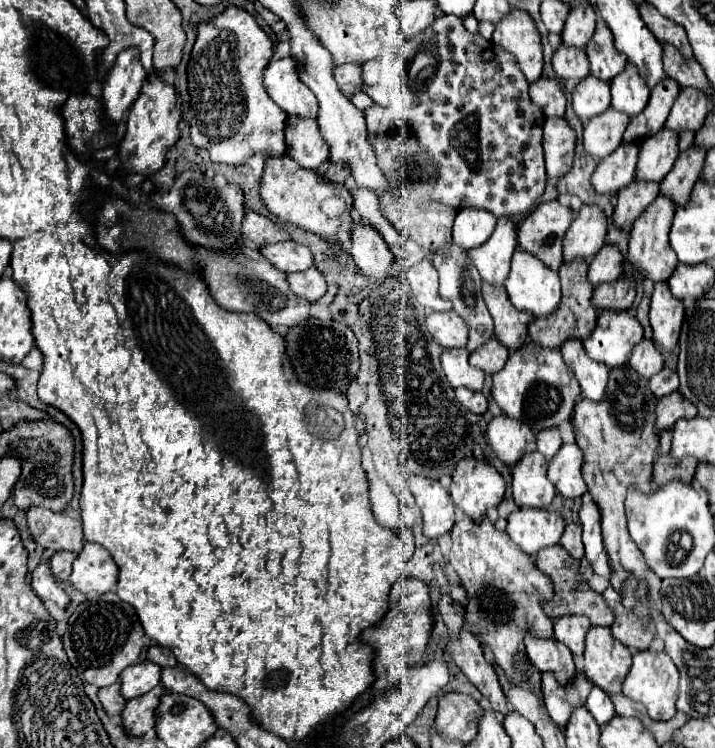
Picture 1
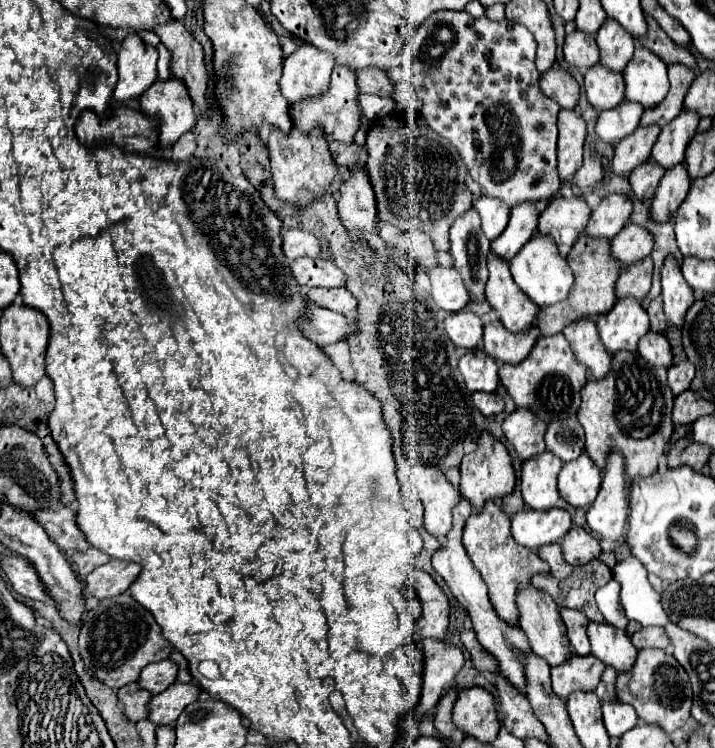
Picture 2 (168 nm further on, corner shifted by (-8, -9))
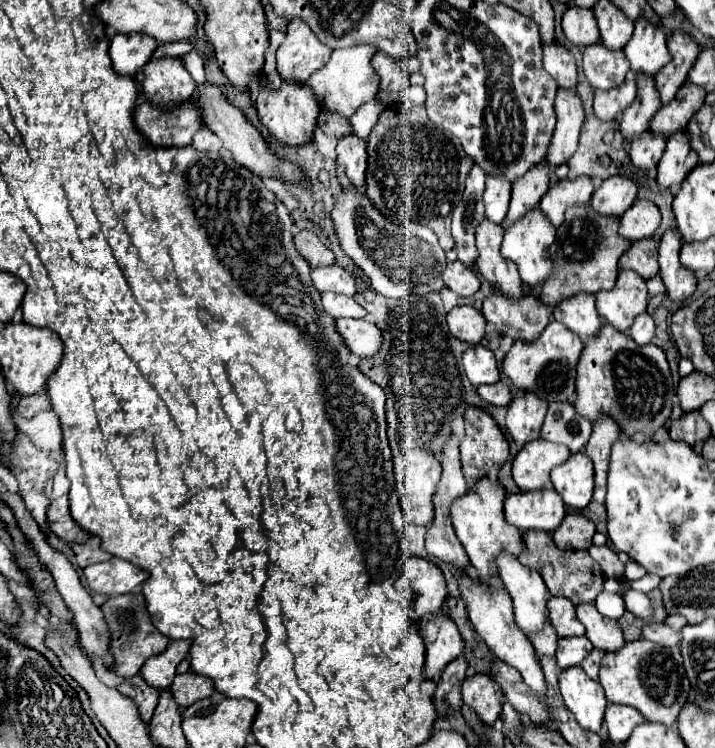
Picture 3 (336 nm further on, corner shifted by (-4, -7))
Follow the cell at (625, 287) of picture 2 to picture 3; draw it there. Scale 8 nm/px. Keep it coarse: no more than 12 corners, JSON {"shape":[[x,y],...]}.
{"shape":[[656,240],[634,242],[620,258],[620,268],[644,280],[658,274]]}

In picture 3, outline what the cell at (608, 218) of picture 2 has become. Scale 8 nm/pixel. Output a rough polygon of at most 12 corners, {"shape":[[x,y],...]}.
{"shape":[[610,176],[594,190],[590,204],[600,214],[622,216],[638,186]]}

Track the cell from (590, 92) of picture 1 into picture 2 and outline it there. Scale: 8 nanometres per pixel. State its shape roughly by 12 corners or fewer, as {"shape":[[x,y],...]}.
{"shape":[[602,64],[584,76],[586,98],[598,110],[624,100],[624,80]]}

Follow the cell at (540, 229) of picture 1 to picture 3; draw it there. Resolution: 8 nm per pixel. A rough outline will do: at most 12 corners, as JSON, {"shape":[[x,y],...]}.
{"shape":[[590,176],[558,180],[540,200],[554,226],[594,192]]}

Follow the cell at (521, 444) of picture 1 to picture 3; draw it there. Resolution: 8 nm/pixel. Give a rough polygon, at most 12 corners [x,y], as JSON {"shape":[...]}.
{"shape":[[532,392],[510,402],[506,428],[518,446],[540,438],[548,402]]}

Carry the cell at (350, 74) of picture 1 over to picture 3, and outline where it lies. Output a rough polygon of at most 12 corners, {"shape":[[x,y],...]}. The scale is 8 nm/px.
{"shape":[[384,52],[372,66],[380,76],[380,90],[406,92],[406,66]]}

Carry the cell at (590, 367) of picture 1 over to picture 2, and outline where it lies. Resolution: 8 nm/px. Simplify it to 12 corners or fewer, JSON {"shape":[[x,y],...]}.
{"shape":[[580,320],[562,332],[590,380],[610,372],[594,320]]}

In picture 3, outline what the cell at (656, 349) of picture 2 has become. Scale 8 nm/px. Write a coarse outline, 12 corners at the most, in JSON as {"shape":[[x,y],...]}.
{"shape":[[648,312],[638,314],[630,336],[638,344],[654,338],[654,320]]}

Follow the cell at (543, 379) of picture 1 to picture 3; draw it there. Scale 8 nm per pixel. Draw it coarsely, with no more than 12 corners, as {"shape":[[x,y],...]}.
{"shape":[[552,320],[516,340],[504,372],[548,404],[574,400],[584,344]]}

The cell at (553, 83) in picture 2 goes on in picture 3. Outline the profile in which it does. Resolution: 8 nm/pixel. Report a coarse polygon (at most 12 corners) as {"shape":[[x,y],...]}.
{"shape":[[558,42],[544,44],[544,70],[560,88],[574,88],[574,56]]}

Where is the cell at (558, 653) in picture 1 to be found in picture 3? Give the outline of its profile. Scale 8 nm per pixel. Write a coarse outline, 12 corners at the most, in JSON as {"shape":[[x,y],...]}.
{"shape":[[508,550],[496,556],[518,628],[542,630],[548,590],[536,570]]}

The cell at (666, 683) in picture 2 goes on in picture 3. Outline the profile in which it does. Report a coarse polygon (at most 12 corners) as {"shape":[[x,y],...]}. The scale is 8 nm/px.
{"shape":[[644,638],[600,660],[610,704],[672,726],[690,696],[678,648]]}

